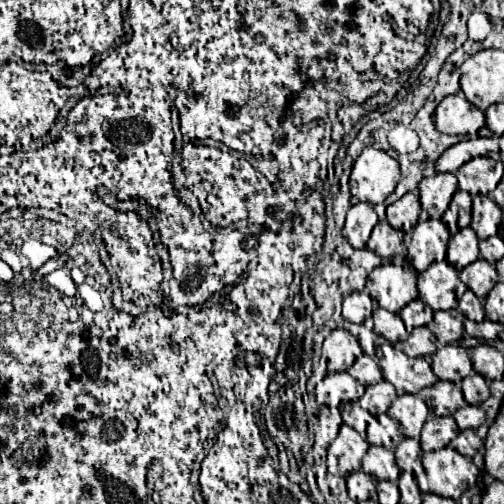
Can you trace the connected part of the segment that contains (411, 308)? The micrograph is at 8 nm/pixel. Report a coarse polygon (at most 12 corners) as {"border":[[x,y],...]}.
{"border":[[412,300],[400,310],[406,330],[432,322],[432,308]]}

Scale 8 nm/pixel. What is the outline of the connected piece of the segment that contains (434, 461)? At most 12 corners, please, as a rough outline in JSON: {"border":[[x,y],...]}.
{"border":[[450,446],[424,454],[430,492],[458,500],[478,478]]}

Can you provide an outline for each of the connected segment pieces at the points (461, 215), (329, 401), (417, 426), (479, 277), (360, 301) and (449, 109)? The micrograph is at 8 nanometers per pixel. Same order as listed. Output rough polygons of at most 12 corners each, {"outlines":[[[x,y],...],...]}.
{"outlines":[[[458,190],[452,206],[458,208],[458,226],[470,226],[472,196]],[[348,372],[316,385],[318,404],[332,408],[358,401],[365,387]],[[402,394],[388,416],[402,436],[420,440],[428,408],[420,396]],[[484,258],[468,264],[460,280],[484,298],[498,272]],[[364,292],[344,298],[342,316],[348,322],[372,317],[373,300]],[[462,94],[446,96],[436,112],[442,134],[476,138],[484,112]]]}

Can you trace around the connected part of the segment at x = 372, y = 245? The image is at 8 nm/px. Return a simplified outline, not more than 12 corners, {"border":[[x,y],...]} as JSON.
{"border":[[380,220],[366,246],[382,258],[400,254],[404,232]]}

